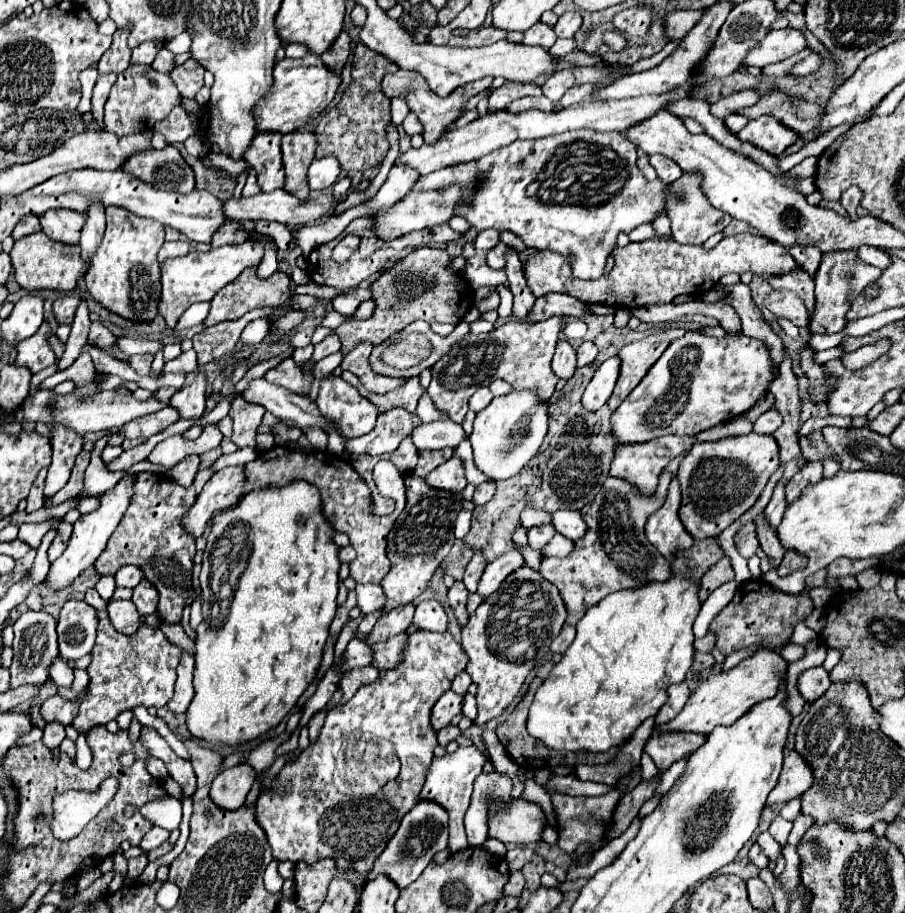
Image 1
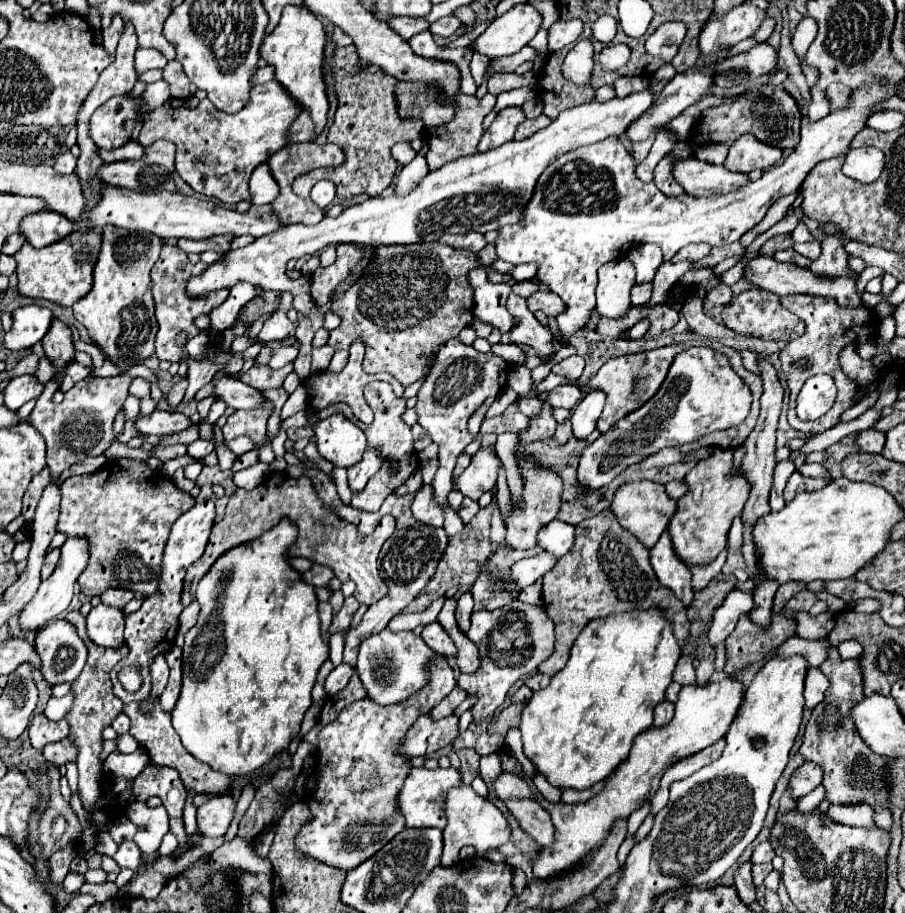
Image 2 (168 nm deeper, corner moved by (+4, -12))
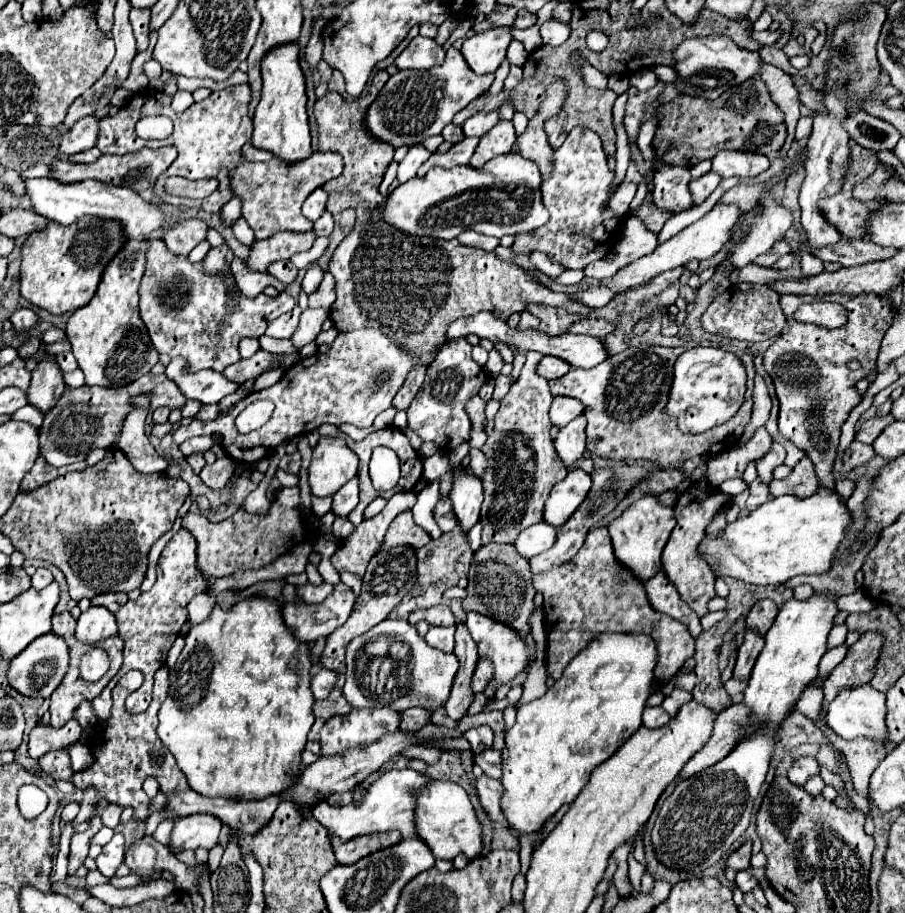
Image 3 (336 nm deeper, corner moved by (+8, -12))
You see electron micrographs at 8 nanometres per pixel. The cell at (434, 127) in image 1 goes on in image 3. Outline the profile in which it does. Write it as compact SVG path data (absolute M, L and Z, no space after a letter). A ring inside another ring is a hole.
M463 138L461 142L457 142L455 146L451 146L451 150L447 150L445 154L441 152L433 152L429 156L429 160L419 168L417 176L425 176L429 168L433 166L443 166L443 168L453 168L453 166L461 166L461 164L469 164L475 146L479 144L479 138Z

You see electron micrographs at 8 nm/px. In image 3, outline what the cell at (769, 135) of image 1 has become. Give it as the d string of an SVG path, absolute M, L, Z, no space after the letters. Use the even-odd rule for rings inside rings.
M721 150L713 158L713 172L721 174L723 178L741 176L753 178L769 168L769 158L761 154L745 154L741 150Z

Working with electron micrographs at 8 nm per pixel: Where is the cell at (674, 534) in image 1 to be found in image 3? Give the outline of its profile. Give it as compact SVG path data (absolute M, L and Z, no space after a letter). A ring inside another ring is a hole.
M659 570L655 574L655 578L649 578L649 582L645 584L647 588L647 596L649 596L649 602L655 610L663 612L663 614L669 614L671 618L683 622L691 636L699 636L701 632L701 622L697 618L697 614L693 614L693 610L689 610L689 606L685 604L685 600L677 594L677 588L665 578L665 572Z

